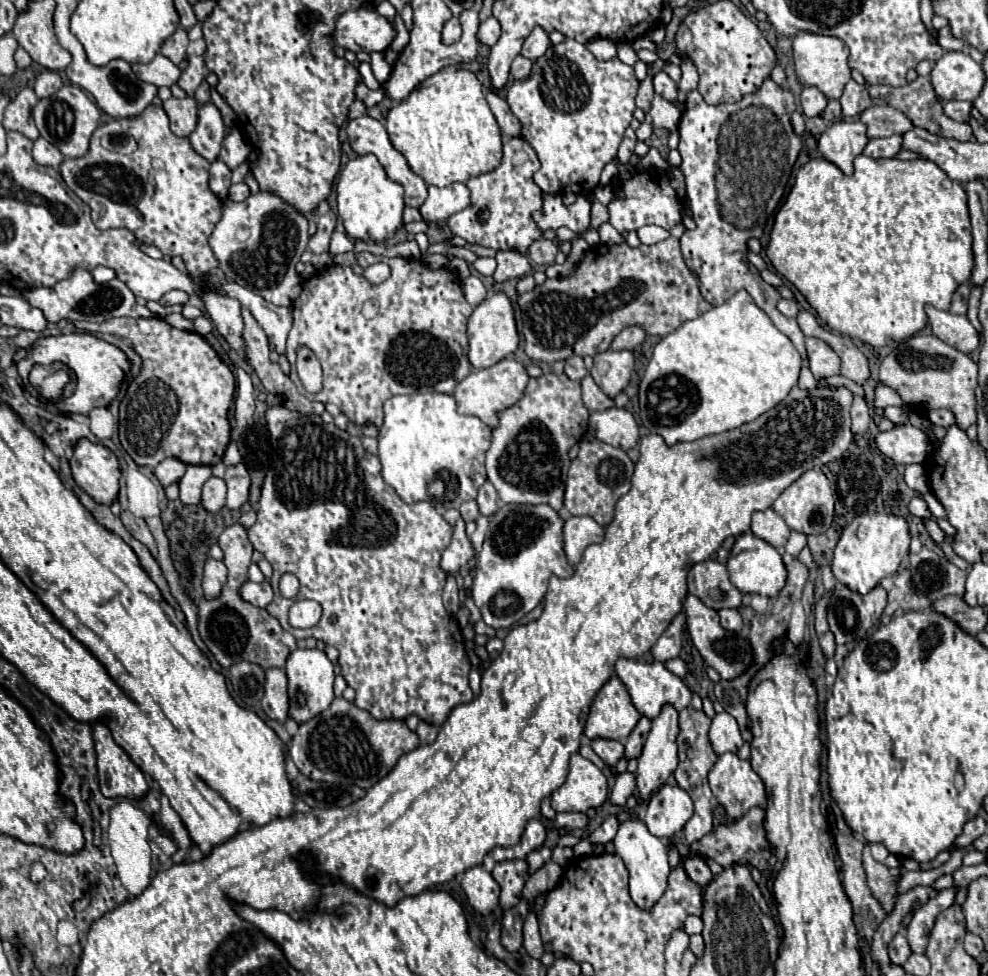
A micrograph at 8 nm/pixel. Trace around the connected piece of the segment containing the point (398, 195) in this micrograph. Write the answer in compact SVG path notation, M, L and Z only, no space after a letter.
M373 154L357 156L347 162L337 184L337 214L343 220L349 238L365 242L391 240L403 222L403 208L403 186L385 174L385 168Z

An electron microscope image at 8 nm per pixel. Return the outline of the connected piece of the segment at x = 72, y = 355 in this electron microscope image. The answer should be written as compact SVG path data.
M87 332L39 338L31 346L27 356L23 360L19 360L15 366L27 388L27 376L29 376L29 370L33 368L33 364L53 364L53 362L67 364L77 376L77 390L73 392L73 396L69 396L67 400L59 400L59 404L57 404L59 412L63 412L63 414L89 414L97 406L109 406L109 402L117 396L125 374L131 368L127 356L119 348L115 348L113 344L107 344L105 340L101 340L93 334L87 334Z

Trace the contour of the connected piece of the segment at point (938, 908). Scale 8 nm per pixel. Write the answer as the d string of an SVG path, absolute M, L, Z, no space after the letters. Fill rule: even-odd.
M947 888L947 890L941 890L937 894L937 898L931 898L925 906L921 906L921 910L915 910L913 912L913 918L907 926L907 940L909 940L909 946L913 952L917 954L923 954L925 948L927 948L927 936L935 924L935 918L947 910L955 900L955 888Z

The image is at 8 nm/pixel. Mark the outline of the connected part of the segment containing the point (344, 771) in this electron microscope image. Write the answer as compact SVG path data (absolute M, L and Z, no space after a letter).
M343 696L335 698L327 710L313 716L309 722L299 724L297 734L291 738L289 744L289 756L293 758L299 772L311 780L317 782L341 782L341 784L357 784L361 788L371 788L381 778L385 778L397 760L415 750L419 746L419 736L411 732L405 724L405 720L377 720L367 710L357 708L353 702L345 700Z

